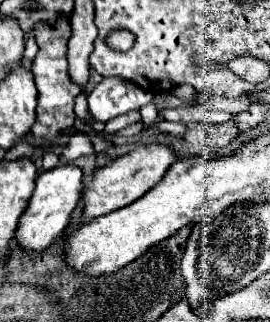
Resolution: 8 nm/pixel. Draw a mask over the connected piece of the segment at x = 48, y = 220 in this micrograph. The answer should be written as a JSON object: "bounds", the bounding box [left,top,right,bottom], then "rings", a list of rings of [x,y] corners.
{"bounds":[18,165,82,251],"rings":[[[58,165],[50,171],[44,171],[36,179],[36,189],[30,199],[30,207],[26,209],[26,215],[22,215],[22,223],[18,223],[18,245],[30,251],[44,251],[68,227],[70,215],[82,199],[82,189],[82,169],[76,165]]]}

